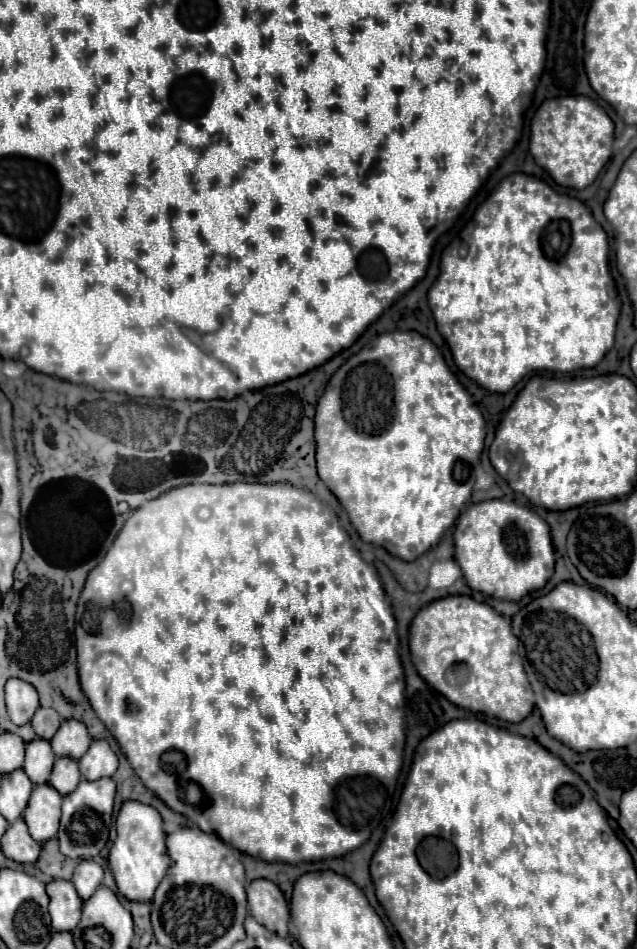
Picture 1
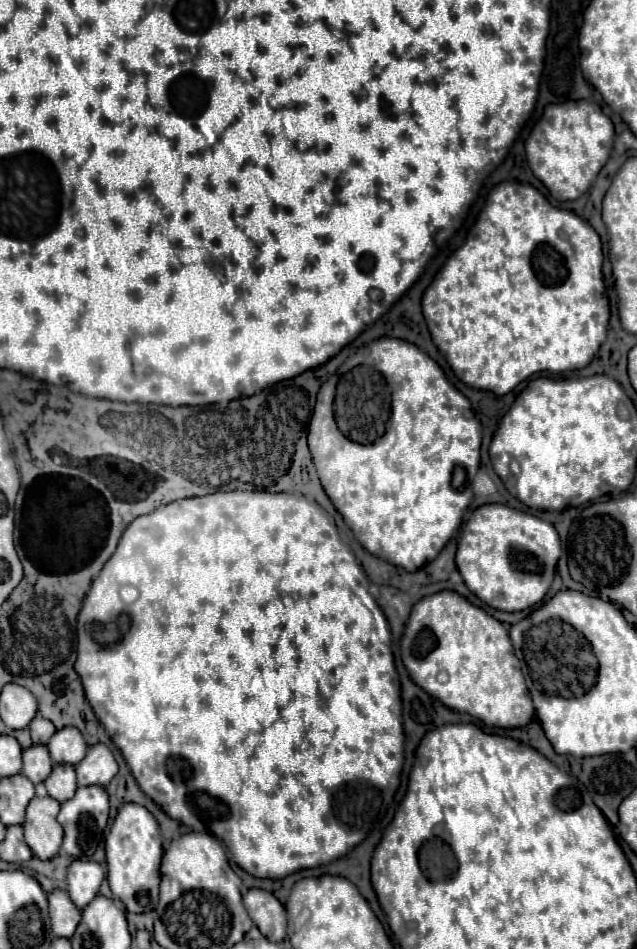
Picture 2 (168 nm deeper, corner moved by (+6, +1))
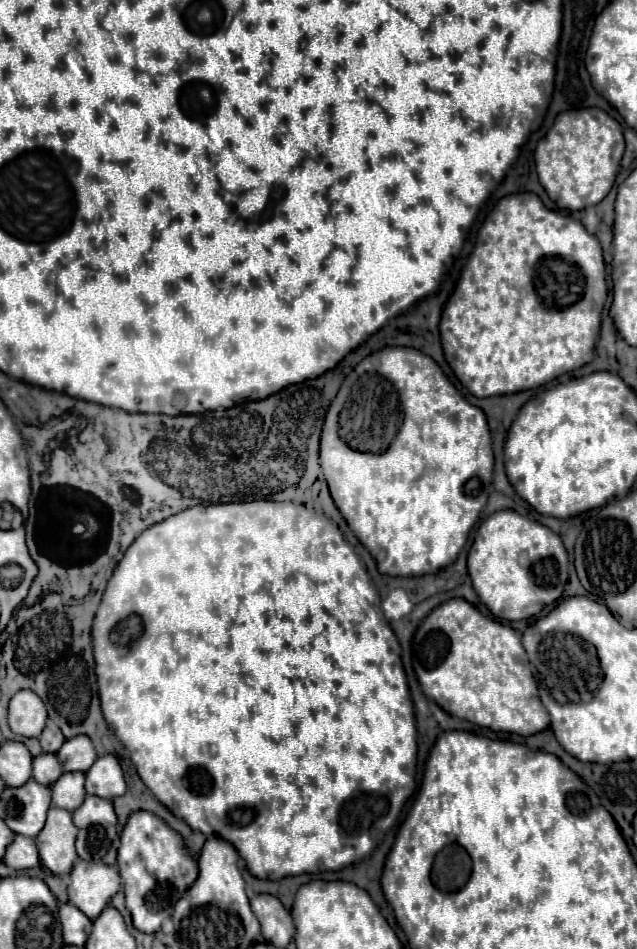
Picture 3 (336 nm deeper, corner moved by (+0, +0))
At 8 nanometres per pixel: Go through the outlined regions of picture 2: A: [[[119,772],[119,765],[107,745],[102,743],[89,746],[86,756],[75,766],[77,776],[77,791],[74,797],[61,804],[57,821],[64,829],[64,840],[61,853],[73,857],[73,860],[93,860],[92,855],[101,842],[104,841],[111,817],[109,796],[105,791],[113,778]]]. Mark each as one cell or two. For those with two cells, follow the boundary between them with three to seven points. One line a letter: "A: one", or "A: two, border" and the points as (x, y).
A: two, border (77, 787), (89, 787), (97, 784), (104, 788)

